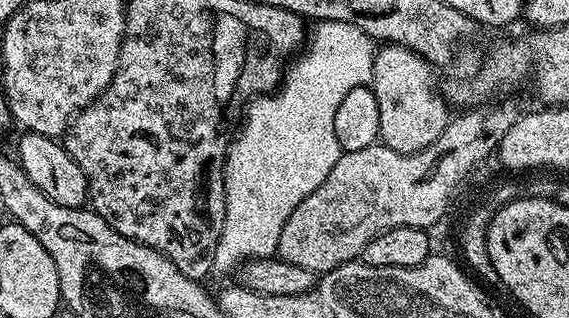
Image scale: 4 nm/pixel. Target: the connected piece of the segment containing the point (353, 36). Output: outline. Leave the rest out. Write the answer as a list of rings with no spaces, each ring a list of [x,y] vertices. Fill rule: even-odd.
[[[322,21],[313,29],[316,30],[313,33],[311,30],[306,48],[287,66],[278,88],[267,95],[253,96],[247,102],[244,126],[228,149],[222,169],[224,216],[218,225],[220,238],[211,252],[212,267],[217,274],[227,269],[235,270],[245,261],[271,257],[276,253],[282,227],[286,227],[286,219],[290,219],[294,207],[298,207],[298,203],[302,203],[302,199],[330,175],[330,167],[338,163],[342,152],[338,135],[334,135],[334,111],[338,111],[338,103],[342,103],[354,87],[368,85],[372,80],[377,50],[372,38],[354,27],[354,23]]]

